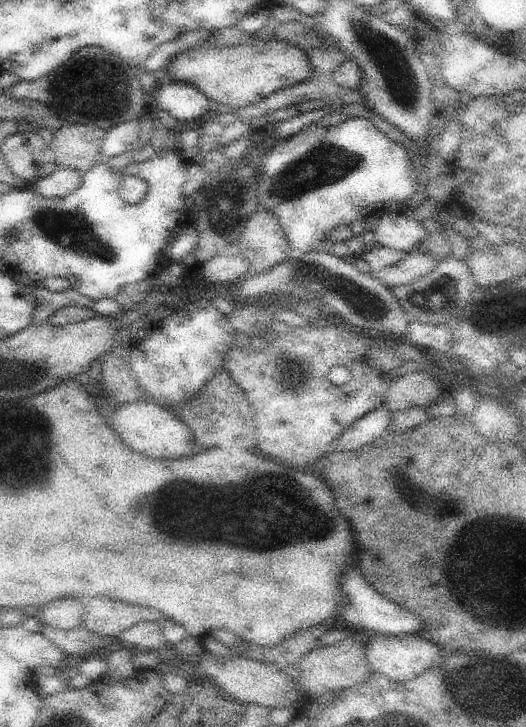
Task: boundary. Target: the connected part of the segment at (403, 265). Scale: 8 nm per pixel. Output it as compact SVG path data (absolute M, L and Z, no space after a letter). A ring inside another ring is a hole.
M420 247L407 253L406 258L396 264L396 266L388 266L381 272L381 278L386 287L394 288L394 286L409 285L416 282L422 276L430 274L442 260L436 260L432 254L422 252Z

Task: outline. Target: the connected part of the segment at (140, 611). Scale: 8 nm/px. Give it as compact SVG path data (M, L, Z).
M104 596L89 599L86 603L85 626L103 637L119 638L122 632L141 622L154 621L161 627L168 618L160 610L110 600Z

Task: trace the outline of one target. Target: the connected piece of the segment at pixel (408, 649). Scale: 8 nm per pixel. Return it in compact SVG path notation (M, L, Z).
M377 634L366 647L366 658L372 670L382 672L396 682L406 682L420 676L436 664L436 656L438 656L438 646L432 644L424 634L404 636Z

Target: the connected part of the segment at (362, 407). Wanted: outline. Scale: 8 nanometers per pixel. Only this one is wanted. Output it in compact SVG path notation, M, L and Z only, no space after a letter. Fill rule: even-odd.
M343 321L332 323L330 326L320 328L314 325L292 327L290 334L268 338L270 342L266 351L257 352L253 342L241 339L234 343L228 350L225 358L225 369L230 378L244 391L255 412L257 420L257 446L268 454L269 458L278 458L286 464L294 466L310 466L312 468L316 460L335 447L338 438L369 412L376 410L381 404L385 404L385 398L390 384L398 380L406 373L416 370L424 370L424 356L418 352L416 345L402 344L401 355L404 358L402 367L390 372L370 373L363 356L368 348L378 343L388 345L386 342L376 341L372 337L358 334L358 330ZM334 366L346 366L353 373L353 379L344 385L336 385L330 381L328 374Z

